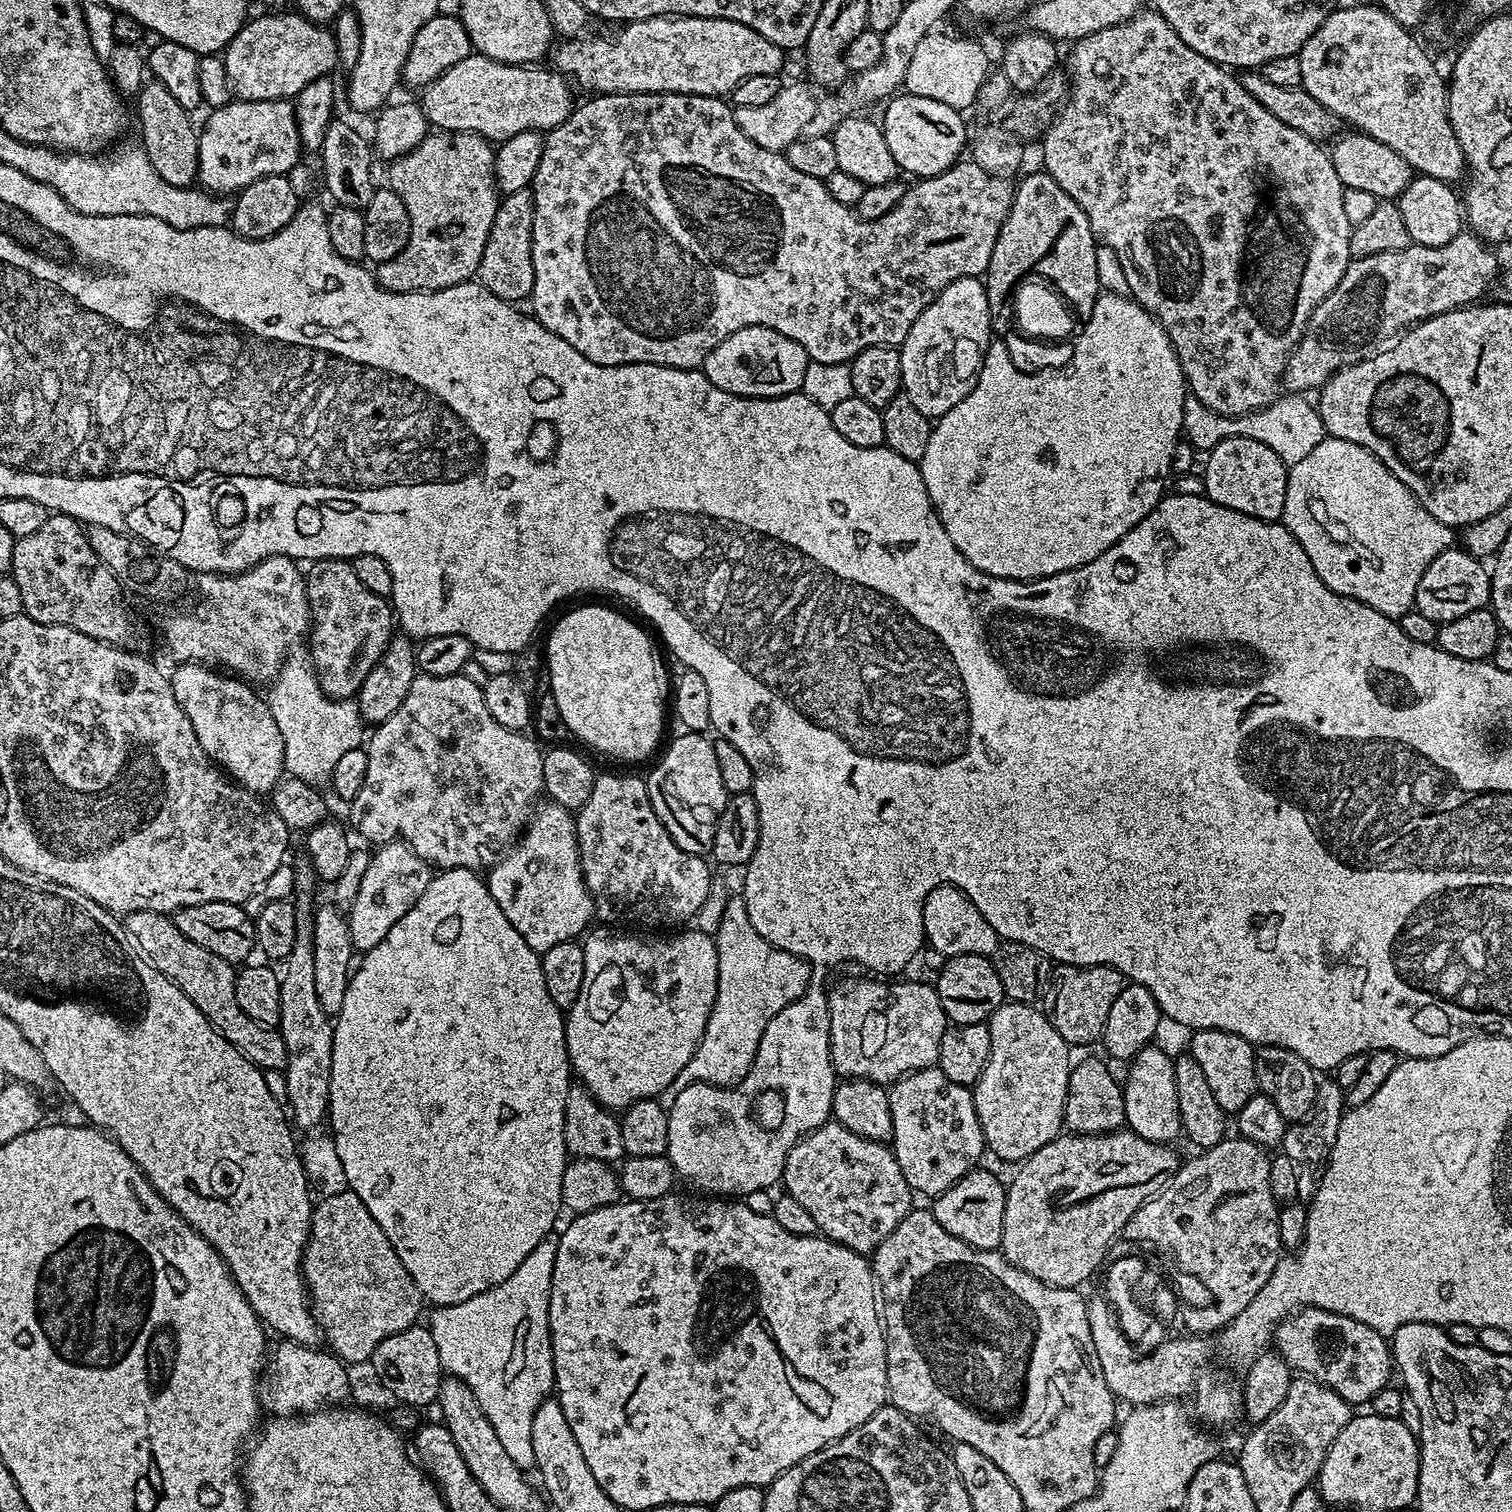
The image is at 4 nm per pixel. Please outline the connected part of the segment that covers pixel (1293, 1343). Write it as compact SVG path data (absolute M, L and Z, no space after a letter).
M1301 1307L1276 1325L1274 1344L1293 1373L1316 1380L1353 1406L1367 1405L1394 1376L1392 1349L1383 1334L1330 1310Z

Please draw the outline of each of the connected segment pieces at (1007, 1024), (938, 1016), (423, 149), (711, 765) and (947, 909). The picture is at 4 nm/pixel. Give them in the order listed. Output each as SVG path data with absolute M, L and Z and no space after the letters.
M1005 1002L1001 1008L987 1020L990 1030L990 1058L972 1088L972 1097L976 1113L982 1126L984 1142L989 1153L993 1152L1000 1160L1023 1162L1033 1156L1042 1146L1061 1135L1064 1128L1064 1103L1068 1093L1068 1074L1070 1046L1054 1030L1039 1007L1031 1004Z
M884 978L868 979L872 980L840 980L828 992L830 1058L837 1077L869 1080L875 1084L891 1086L912 1072L937 1067L942 1034L947 1030L950 1021L942 1010L942 1002L935 987L931 983L900 980L904 978L896 978L891 982Z
M440 130L387 165L387 187L402 198L412 225L404 249L394 258L375 265L374 275L381 286L391 292L440 292L455 284L467 284L479 273L482 250L486 250L486 238L490 238L490 226L494 226L494 214L502 199L496 187L495 161L493 145L485 136Z
M687 730L679 733L666 747L659 753L660 761L652 768L652 773L647 773L646 783L650 802L670 838L678 842L682 850L686 850L695 856L707 857L712 850L714 842L714 830L718 826L718 818L726 806L729 793L726 786L722 786L722 774L718 771L718 758L714 758L714 743L707 735L699 732L689 732Z
M940 884L930 894L926 894L922 906L922 926L924 927L923 939L936 952L941 952L941 957L961 956L962 954L978 954L979 956L992 957L1000 945L1000 936L982 918L978 906L966 898L962 890L952 884Z

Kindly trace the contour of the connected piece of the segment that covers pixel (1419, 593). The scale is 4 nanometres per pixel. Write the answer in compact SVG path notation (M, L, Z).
M1453 546L1447 548L1434 562L1426 566L1426 574L1422 574L1422 582L1418 582L1416 591L1415 611L1426 614L1436 625L1442 625L1450 622L1454 618L1462 618L1462 614L1470 614L1470 610L1478 610L1485 607L1492 599L1492 577L1487 567L1483 568L1481 561L1470 553Z

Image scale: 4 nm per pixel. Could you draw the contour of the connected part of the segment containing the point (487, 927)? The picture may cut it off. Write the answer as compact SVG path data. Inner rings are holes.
M446 868L433 875L426 890L422 890L422 898L418 898L418 902L414 902L414 906L410 906L410 910L406 910L406 914L402 914L402 918L398 918L398 922L394 922L390 934L386 934L386 938L382 938L382 942L378 942L378 946L363 953L362 966L358 966L358 970L349 975L346 999L342 1002L342 1010L334 1017L332 1030L334 1066L330 1070L330 1094L328 1095L326 1120L329 1125L332 1123L330 1135L334 1146L338 1146L338 1158L342 1158L342 1166L346 1169L346 1182L349 1189L354 1194L358 1194L358 1198L362 1198L362 1206L366 1206L366 1210L370 1210L374 1222L378 1222L378 1226L382 1226L382 1234L386 1234L386 1238L390 1238L390 1246L394 1246L394 1254L398 1254L398 1258L402 1258L402 1266L406 1266L414 1286L418 1286L421 1297L427 1303L429 1300L429 1305L437 1308L466 1302L466 1298L474 1298L474 1294L482 1294L486 1290L498 1286L498 1282L506 1282L506 1278L510 1278L510 1274L514 1274L514 1270L518 1270L518 1266L522 1266L522 1262L526 1262L526 1254L530 1254L530 1250L534 1250L534 1246L538 1246L538 1242L542 1242L542 1238L546 1238L555 1229L552 1227L555 1226L560 1212L562 1213L560 1202L562 1174L564 1165L570 1159L564 1147L564 1115L566 1114L566 1094L569 1088L573 1087L574 1080L570 1075L568 1047L564 1033L566 1016L554 1002L554 998L550 998L550 993L546 991L546 978L542 978L540 957L541 953L526 946L526 938L522 938L522 934L518 934L518 930L514 930L514 926L510 926L510 918L506 918L506 914L502 914L502 906L498 906L498 902L494 902L494 894L490 894L485 877L479 871L471 868Z

